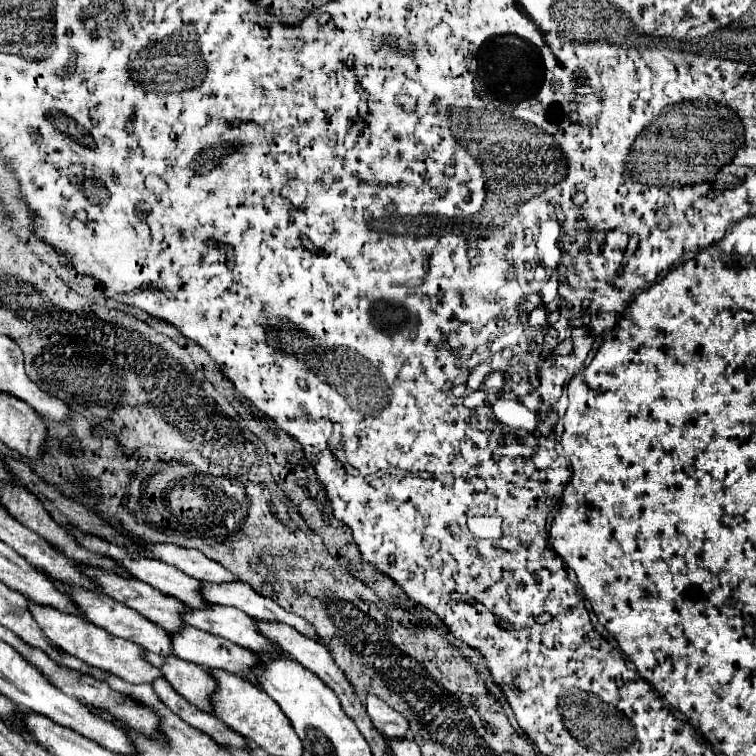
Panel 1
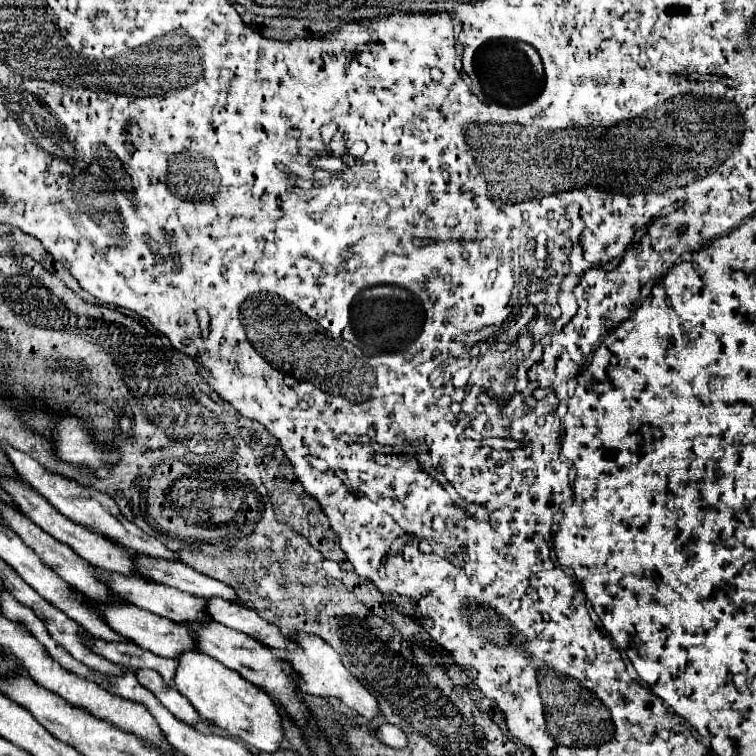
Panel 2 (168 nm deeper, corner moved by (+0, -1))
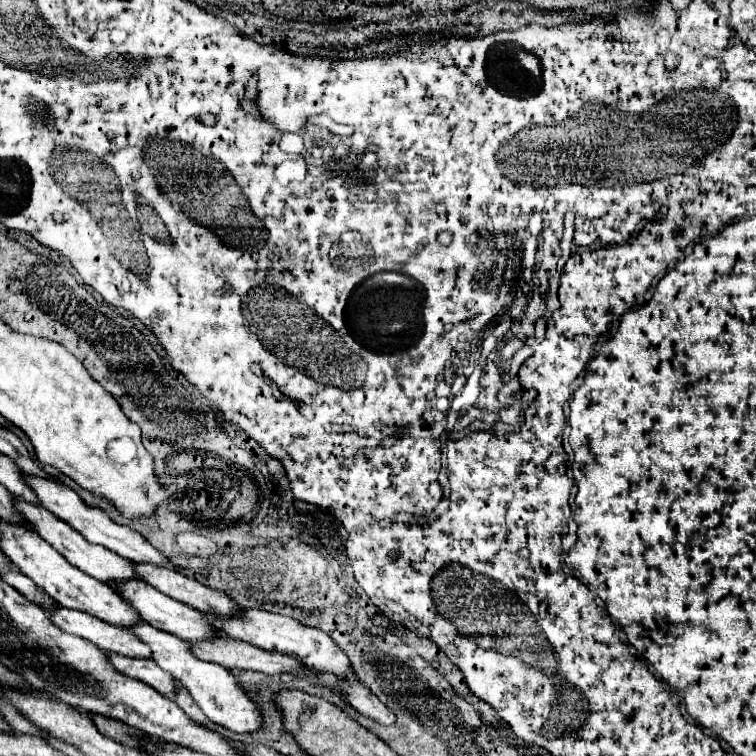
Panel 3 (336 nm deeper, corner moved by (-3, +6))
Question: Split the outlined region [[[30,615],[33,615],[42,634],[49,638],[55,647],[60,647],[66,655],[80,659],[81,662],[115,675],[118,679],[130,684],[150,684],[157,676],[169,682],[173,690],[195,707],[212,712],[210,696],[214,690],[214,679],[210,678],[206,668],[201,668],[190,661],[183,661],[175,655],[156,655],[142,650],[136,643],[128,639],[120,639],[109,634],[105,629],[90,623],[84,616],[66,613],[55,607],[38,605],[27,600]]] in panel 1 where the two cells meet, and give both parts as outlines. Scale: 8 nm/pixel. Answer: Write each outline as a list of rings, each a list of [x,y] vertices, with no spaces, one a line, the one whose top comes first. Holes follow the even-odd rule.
[[[27,600],[30,615],[33,615],[42,634],[49,638],[55,647],[60,647],[66,655],[80,659],[81,662],[115,675],[130,684],[150,684],[157,676],[162,676],[153,664],[145,660],[144,650],[128,639],[120,639],[109,634],[105,629],[90,623],[84,616],[66,613],[55,607],[38,605]]]
[[[144,651],[145,660],[161,671],[162,678],[169,682],[173,690],[195,707],[212,712],[210,696],[214,690],[214,679],[206,668],[190,661],[183,661],[175,655],[156,655]]]

